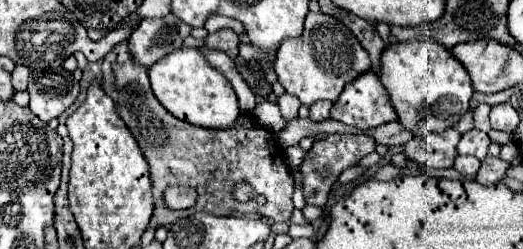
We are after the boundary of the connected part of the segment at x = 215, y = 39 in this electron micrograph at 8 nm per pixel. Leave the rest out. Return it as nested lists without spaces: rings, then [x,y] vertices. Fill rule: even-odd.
[[[222,28],[222,30],[216,30],[216,32],[208,34],[208,36],[204,38],[204,42],[206,42],[208,48],[222,50],[222,52],[226,52],[230,58],[236,58],[236,56],[238,56],[238,44],[240,44],[240,40],[238,40],[236,32],[230,30],[230,28]]]

